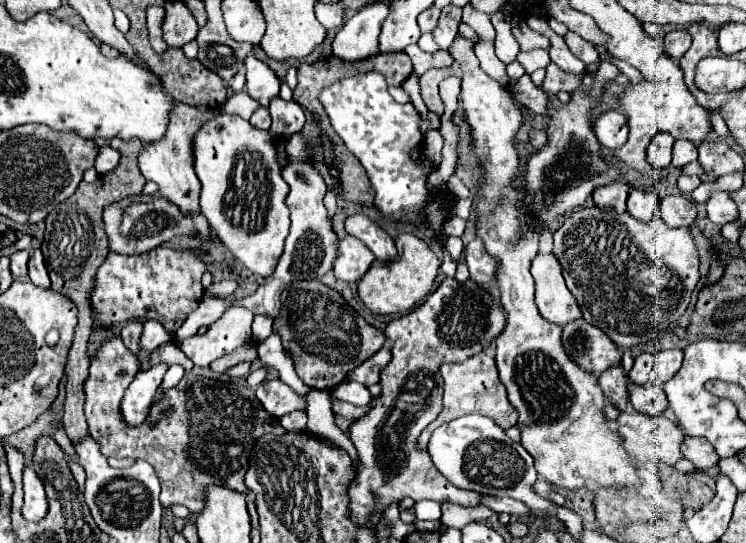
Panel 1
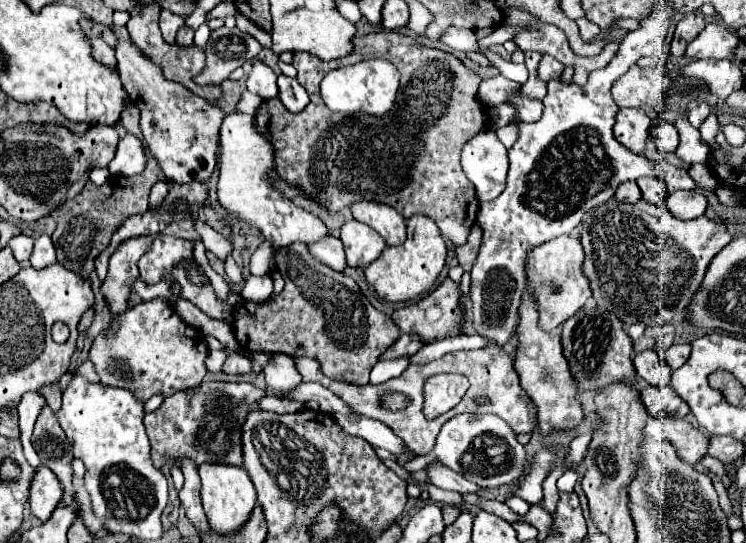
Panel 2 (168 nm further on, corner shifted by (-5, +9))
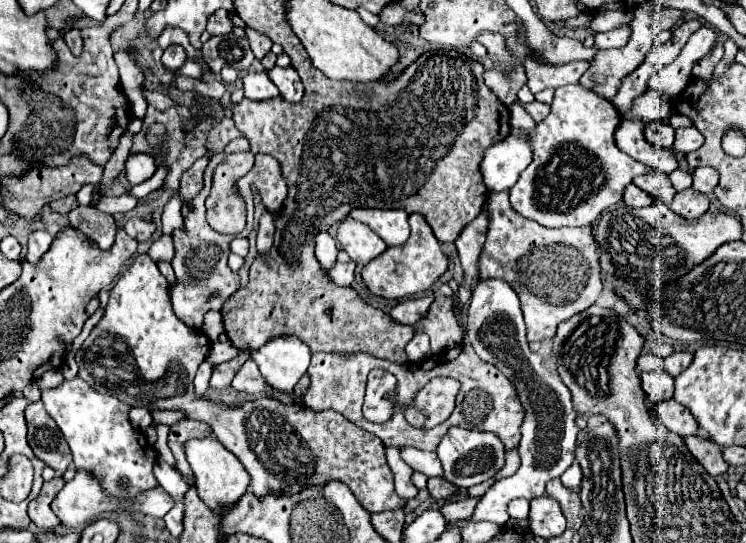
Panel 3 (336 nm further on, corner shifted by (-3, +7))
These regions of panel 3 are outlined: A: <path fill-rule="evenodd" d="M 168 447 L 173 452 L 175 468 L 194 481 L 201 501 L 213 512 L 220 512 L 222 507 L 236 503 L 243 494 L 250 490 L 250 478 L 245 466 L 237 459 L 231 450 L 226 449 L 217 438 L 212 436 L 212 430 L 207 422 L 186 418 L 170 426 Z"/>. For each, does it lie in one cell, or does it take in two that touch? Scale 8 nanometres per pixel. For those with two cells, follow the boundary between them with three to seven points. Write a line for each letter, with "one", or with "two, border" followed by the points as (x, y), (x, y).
A: two, border (211, 436), (193, 437), (184, 444), (184, 454), (193, 478)

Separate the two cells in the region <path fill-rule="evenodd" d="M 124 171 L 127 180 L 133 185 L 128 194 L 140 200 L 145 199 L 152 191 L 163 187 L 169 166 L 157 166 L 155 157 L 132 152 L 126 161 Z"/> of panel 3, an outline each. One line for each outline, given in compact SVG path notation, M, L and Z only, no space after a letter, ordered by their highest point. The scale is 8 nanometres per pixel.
M133 153L129 156L125 165L126 178L130 183L138 185L151 178L156 172L156 158L143 153Z
M158 166L154 175L151 178L146 179L143 183L134 185L129 191L129 195L136 197L140 200L141 198L145 199L148 194L151 194L152 191L156 191L159 188L163 187L163 182L166 180L166 176L169 172L169 166Z

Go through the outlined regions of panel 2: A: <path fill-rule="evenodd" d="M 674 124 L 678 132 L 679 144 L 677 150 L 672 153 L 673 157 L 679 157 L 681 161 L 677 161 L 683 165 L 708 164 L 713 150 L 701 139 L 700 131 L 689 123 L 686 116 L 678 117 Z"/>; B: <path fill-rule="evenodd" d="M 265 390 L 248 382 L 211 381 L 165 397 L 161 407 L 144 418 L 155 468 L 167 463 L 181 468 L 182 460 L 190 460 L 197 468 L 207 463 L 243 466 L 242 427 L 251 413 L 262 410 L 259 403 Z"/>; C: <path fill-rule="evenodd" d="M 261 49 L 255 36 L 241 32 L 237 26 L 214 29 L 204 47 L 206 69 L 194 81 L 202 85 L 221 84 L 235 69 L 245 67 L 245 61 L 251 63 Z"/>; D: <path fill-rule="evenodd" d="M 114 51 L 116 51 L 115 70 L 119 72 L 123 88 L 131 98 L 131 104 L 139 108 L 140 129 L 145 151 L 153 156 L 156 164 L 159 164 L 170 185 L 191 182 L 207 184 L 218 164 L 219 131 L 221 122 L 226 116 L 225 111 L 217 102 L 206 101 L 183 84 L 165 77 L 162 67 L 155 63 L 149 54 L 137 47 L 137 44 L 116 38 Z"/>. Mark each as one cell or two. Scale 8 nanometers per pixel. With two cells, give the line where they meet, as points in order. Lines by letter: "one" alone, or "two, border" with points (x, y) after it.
A: one
B: one
C: one
D: one

